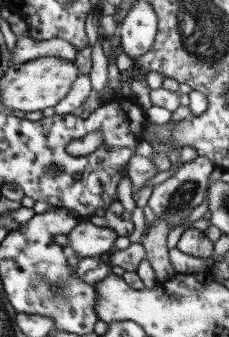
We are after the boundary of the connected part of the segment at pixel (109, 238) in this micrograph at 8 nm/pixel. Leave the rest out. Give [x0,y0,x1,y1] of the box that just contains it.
[64,220,118,259]

